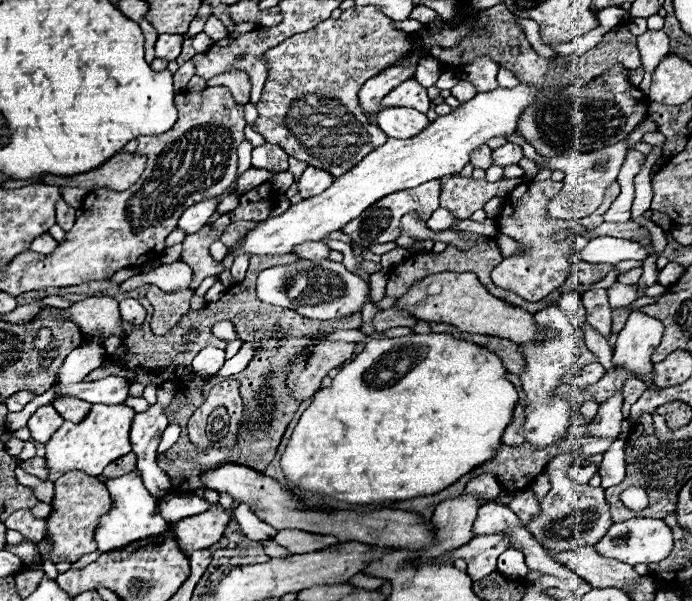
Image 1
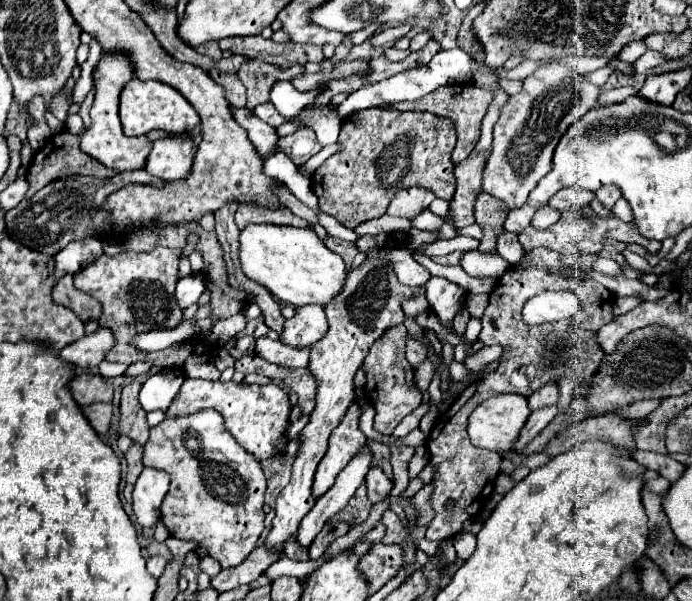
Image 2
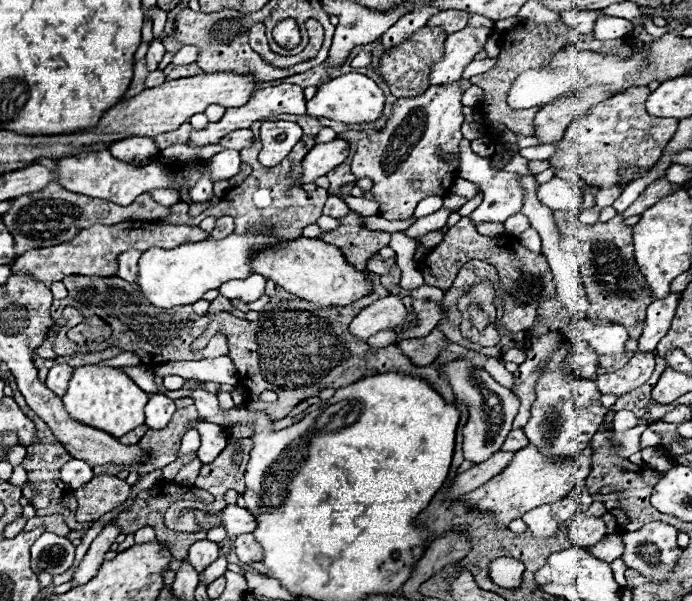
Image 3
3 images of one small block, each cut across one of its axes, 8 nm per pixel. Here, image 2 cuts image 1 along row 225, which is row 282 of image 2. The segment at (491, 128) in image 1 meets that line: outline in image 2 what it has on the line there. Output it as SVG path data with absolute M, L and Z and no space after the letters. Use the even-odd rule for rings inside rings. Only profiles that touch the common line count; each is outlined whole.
M250 224L240 232L240 262L248 278L266 286L274 298L294 306L328 306L346 282L346 264L342 256L328 250L310 228Z

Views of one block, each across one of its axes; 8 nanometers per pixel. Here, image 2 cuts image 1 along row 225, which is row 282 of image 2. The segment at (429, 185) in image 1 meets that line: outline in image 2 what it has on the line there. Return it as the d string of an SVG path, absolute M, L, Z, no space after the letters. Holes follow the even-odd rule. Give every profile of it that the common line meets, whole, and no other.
M366 258L358 268L350 270L346 284L342 292L336 296L332 304L328 304L326 318L328 318L328 332L320 342L314 342L310 346L310 364L308 370L314 374L318 382L316 390L316 406L314 412L310 414L308 424L300 432L300 446L298 446L298 456L292 466L292 478L288 486L280 492L276 500L276 516L272 522L272 530L266 538L266 546L276 548L280 556L284 556L284 542L290 538L296 530L300 520L310 512L314 506L312 498L312 482L314 482L314 472L322 456L326 454L328 446L328 436L332 428L338 426L342 420L346 408L354 400L354 374L362 366L372 342L382 336L384 328L404 324L406 316L402 312L402 302L414 296L424 294L424 286L404 286L398 282L392 262L388 258Z

